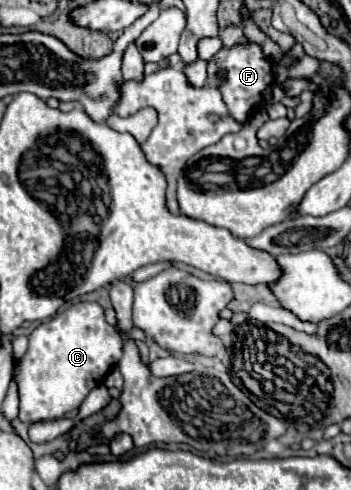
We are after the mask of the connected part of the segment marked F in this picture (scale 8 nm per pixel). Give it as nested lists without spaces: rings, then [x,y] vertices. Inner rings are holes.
[[[238,43],[234,47],[222,47],[210,61],[208,61],[208,85],[216,87],[222,93],[222,99],[228,107],[228,113],[232,119],[238,123],[244,123],[250,113],[260,109],[264,91],[276,83],[274,71],[272,71],[272,61],[264,55],[262,47],[258,43]],[[220,71],[226,73],[226,77],[220,77]]]

